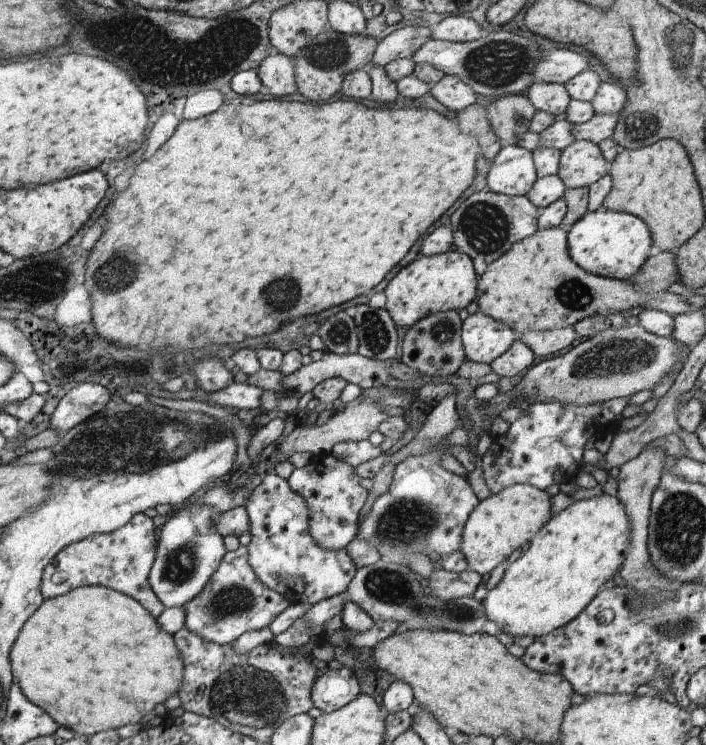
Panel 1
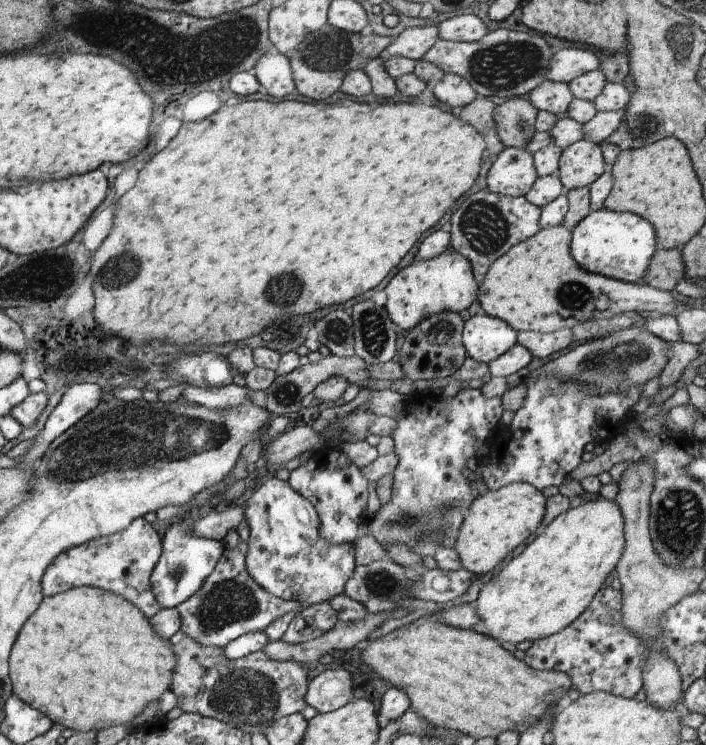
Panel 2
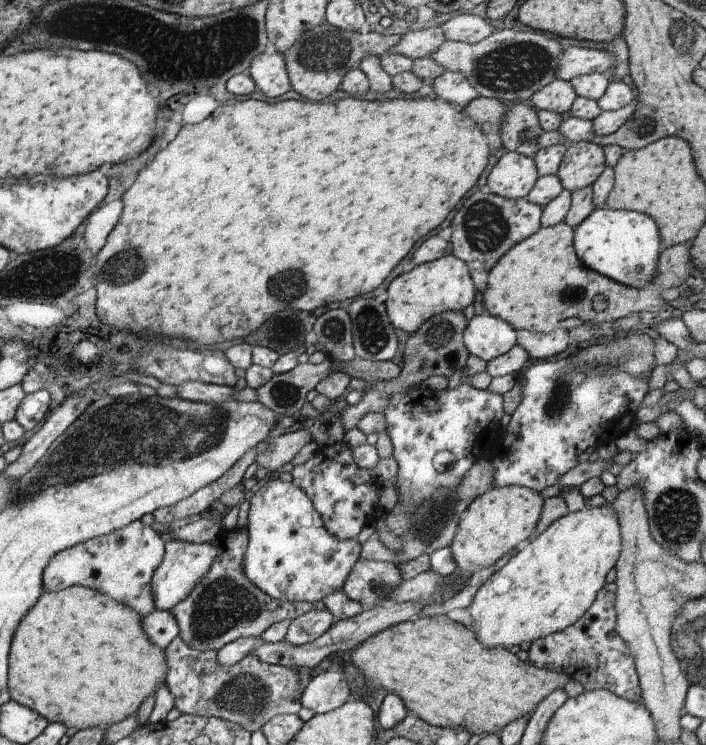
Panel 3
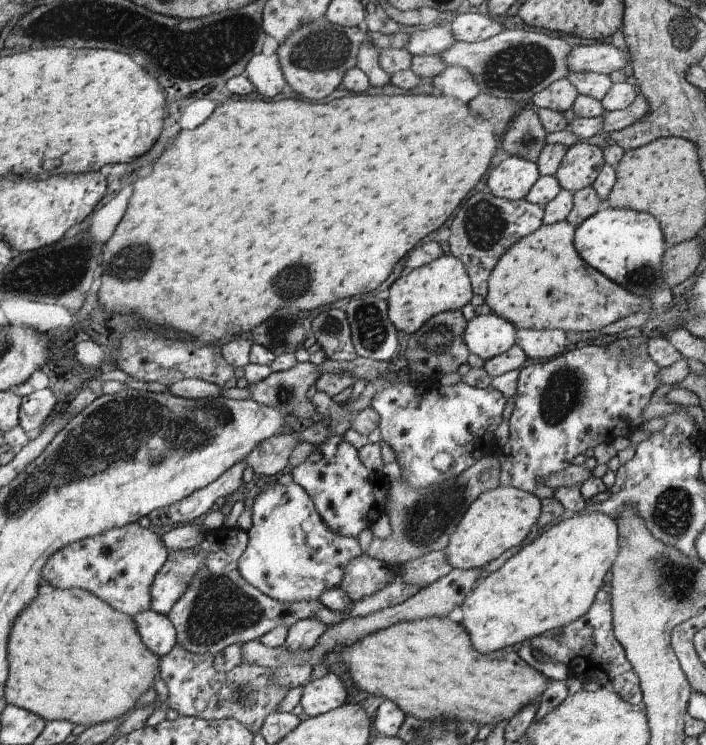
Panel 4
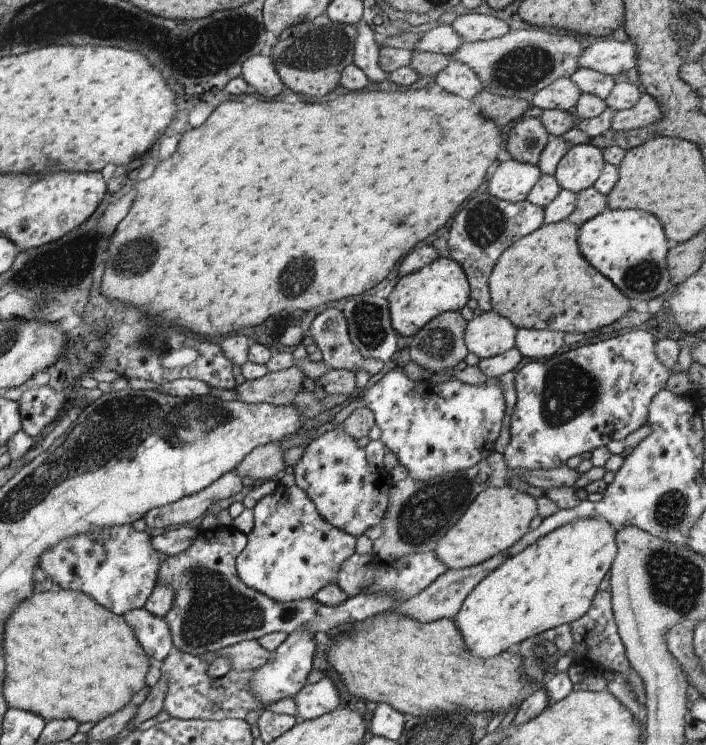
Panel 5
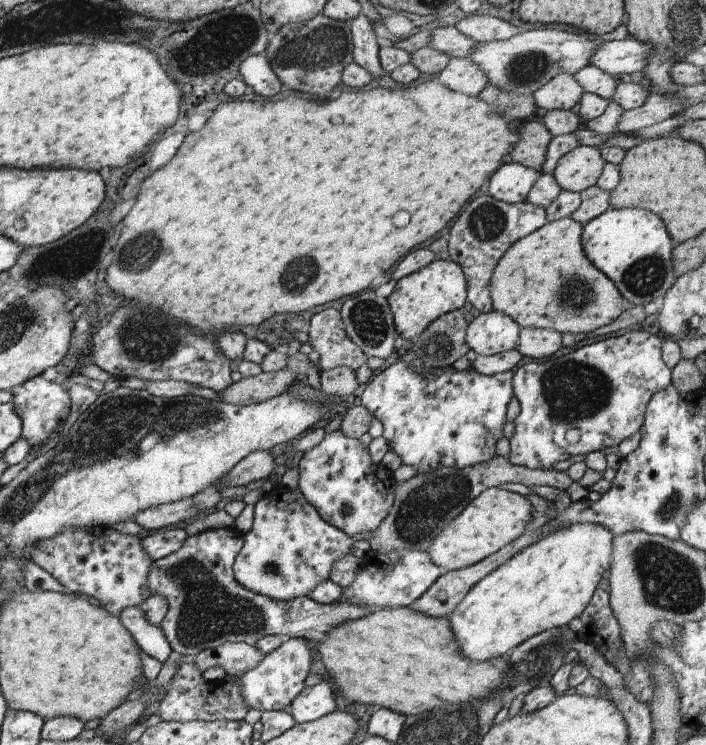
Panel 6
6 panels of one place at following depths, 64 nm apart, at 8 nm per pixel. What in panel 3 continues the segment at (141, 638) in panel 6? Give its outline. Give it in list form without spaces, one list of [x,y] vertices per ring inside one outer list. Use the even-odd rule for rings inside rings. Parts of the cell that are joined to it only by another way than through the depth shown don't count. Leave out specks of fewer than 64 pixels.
[[[155,609],[148,615],[141,616],[141,620],[143,620],[143,628],[149,640],[162,649],[178,635],[178,624],[171,611]]]

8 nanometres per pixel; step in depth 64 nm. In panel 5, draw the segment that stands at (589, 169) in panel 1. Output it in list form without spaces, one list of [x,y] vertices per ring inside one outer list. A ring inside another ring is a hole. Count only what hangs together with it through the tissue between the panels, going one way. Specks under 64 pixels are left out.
[[[595,145],[571,146],[557,163],[553,176],[561,189],[578,193],[592,186],[604,163],[602,151]]]

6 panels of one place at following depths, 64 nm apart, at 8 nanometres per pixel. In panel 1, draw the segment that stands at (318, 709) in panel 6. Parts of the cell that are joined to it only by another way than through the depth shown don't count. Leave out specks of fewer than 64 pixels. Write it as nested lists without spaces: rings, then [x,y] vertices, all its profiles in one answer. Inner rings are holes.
[[[346,667],[327,670],[312,687],[312,704],[323,713],[346,706],[359,696],[357,678]]]

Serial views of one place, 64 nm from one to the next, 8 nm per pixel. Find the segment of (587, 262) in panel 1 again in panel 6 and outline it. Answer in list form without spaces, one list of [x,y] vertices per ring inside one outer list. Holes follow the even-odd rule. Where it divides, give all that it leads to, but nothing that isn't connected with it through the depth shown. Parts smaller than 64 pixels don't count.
[[[639,207],[608,208],[582,225],[580,241],[587,260],[611,280],[622,298],[634,304],[635,310],[648,302],[660,301],[675,282],[671,262],[671,251],[674,244],[661,219],[651,211]]]

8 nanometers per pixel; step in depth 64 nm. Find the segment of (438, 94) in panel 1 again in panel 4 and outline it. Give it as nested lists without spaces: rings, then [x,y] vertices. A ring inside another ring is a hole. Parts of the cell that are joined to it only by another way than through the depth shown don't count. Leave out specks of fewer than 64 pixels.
[[[460,66],[445,67],[430,81],[435,88],[435,92],[456,98],[465,103],[480,93],[475,78],[471,76],[467,69]]]

